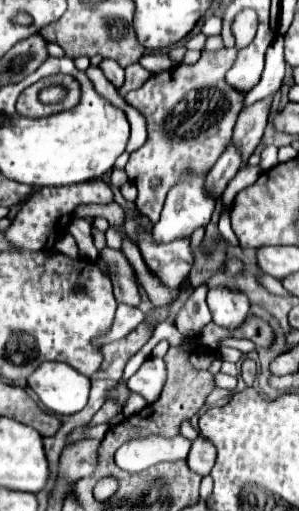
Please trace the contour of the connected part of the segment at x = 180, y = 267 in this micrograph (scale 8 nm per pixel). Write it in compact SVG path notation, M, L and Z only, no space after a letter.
M137 226L137 246L147 266L161 276L161 280L175 288L195 266L195 254L191 250L191 238L179 238L173 242L155 242L153 234L145 226Z

